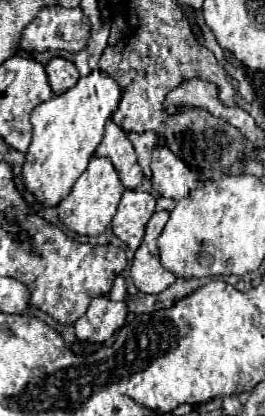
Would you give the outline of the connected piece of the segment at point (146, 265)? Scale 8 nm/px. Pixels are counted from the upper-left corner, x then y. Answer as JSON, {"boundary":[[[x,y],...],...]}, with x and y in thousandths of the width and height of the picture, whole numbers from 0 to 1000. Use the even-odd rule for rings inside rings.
{"boundary":[[[589,507],[574,517],[574,526],[551,541],[543,579],[506,613],[506,627],[491,642],[491,666],[536,704],[581,704],[581,709],[611,704],[664,675],[664,661],[611,642],[604,603],[589,589],[604,560],[619,555],[634,522],[642,522],[634,507]]]}

